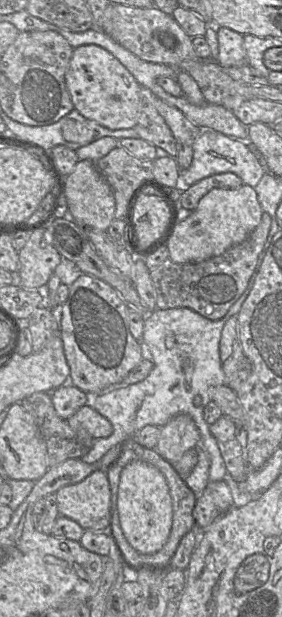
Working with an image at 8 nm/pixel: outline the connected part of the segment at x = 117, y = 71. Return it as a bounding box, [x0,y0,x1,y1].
[65,44,141,130]

